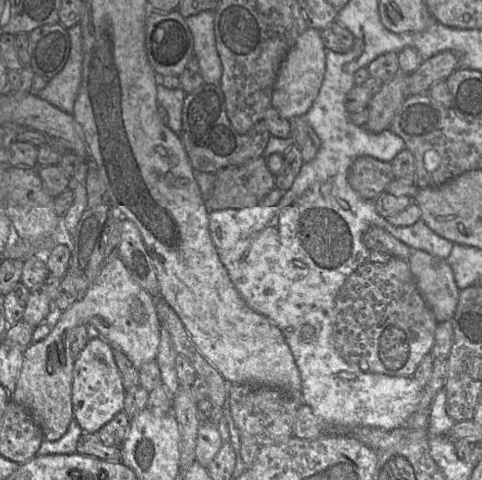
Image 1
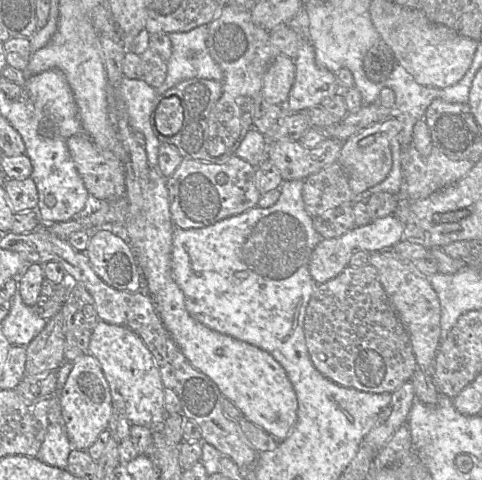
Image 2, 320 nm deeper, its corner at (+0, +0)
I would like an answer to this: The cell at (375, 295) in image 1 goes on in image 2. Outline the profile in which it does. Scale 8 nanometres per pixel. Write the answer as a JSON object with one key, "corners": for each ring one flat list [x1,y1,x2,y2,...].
{"corners":[[372,265,347,266,335,278,318,284,304,318,304,335,315,368,332,382,370,393,393,393,418,368,408,332,400,322]]}

